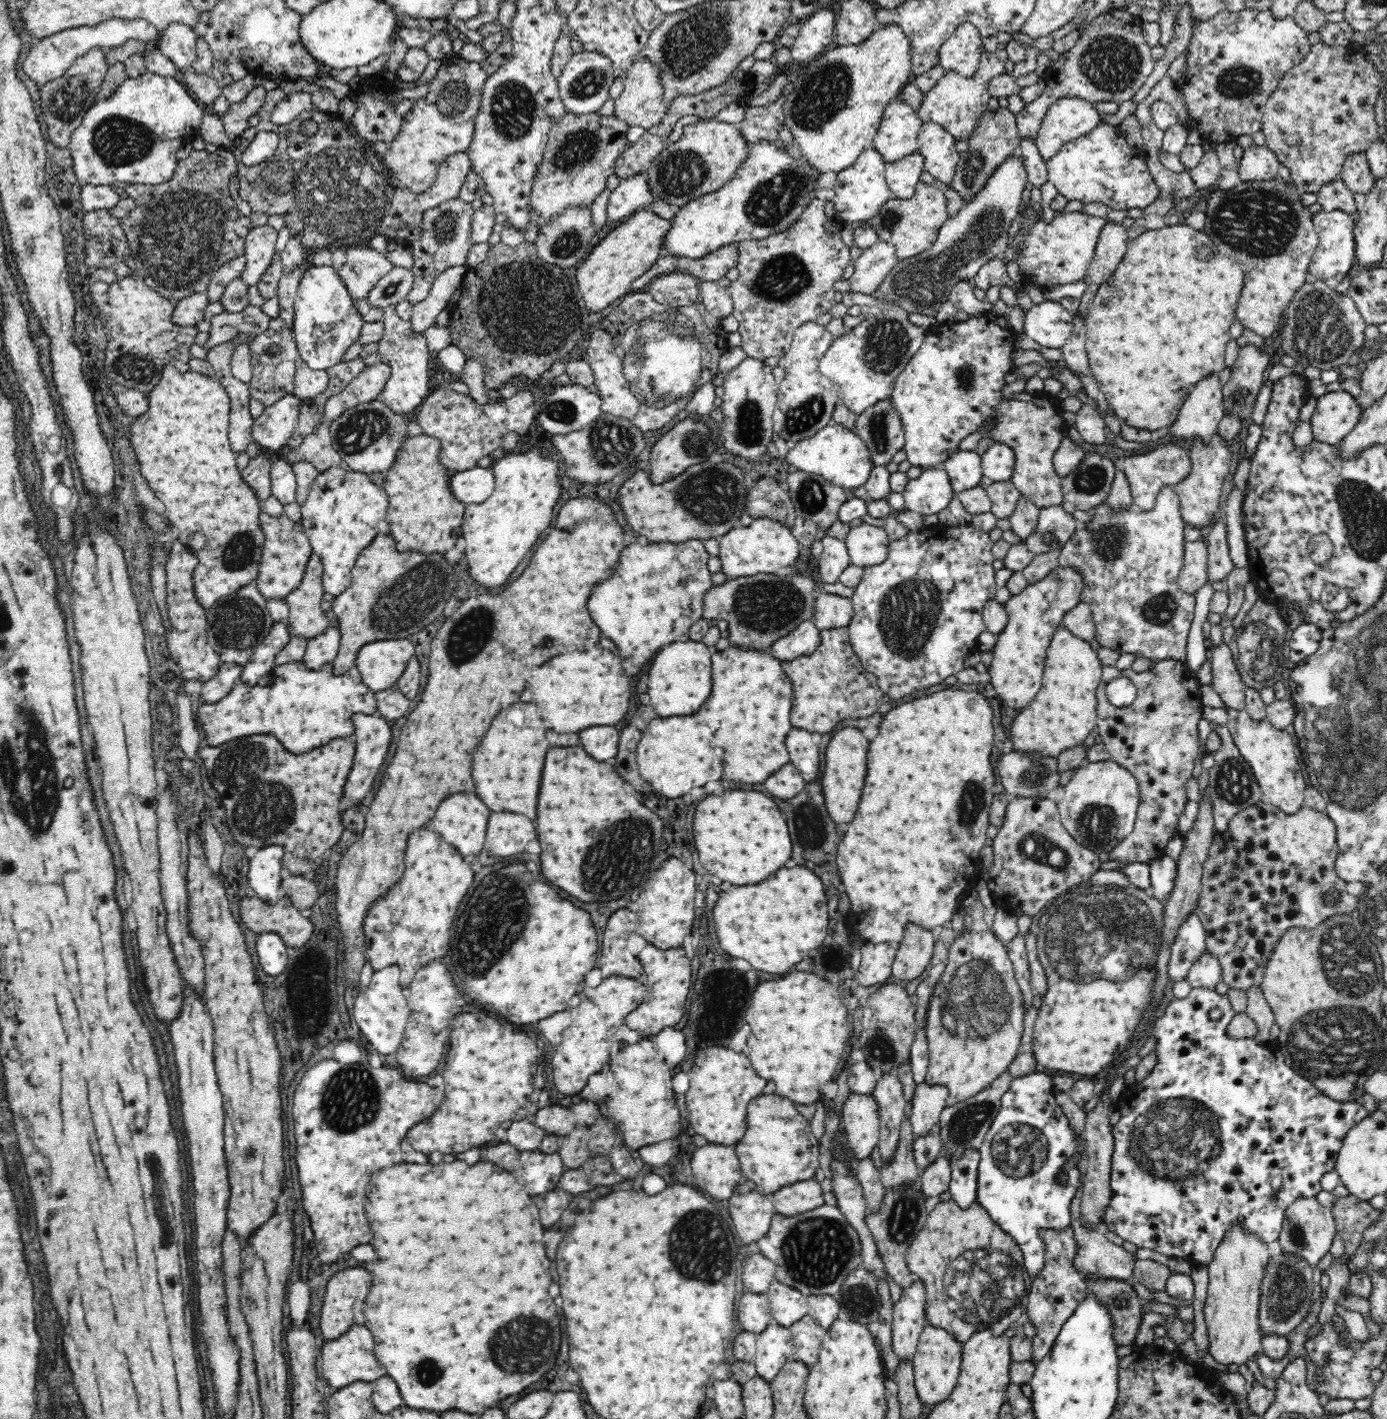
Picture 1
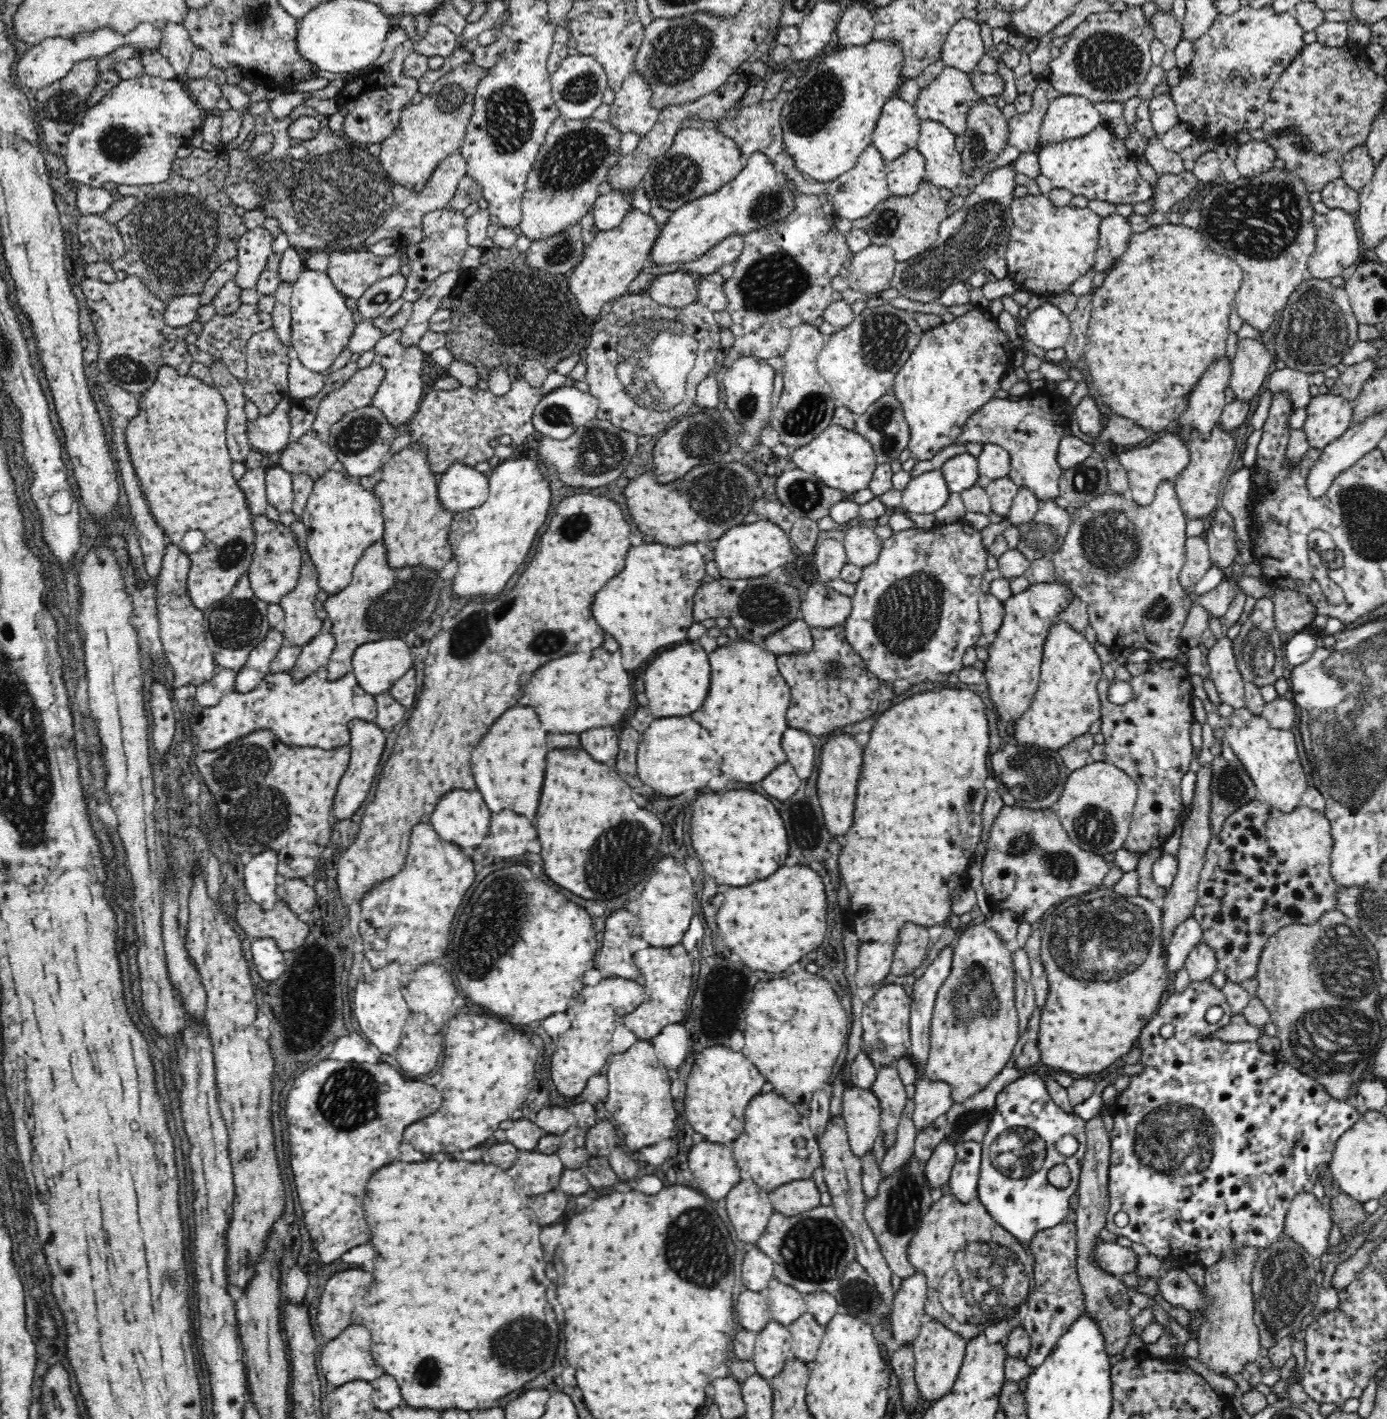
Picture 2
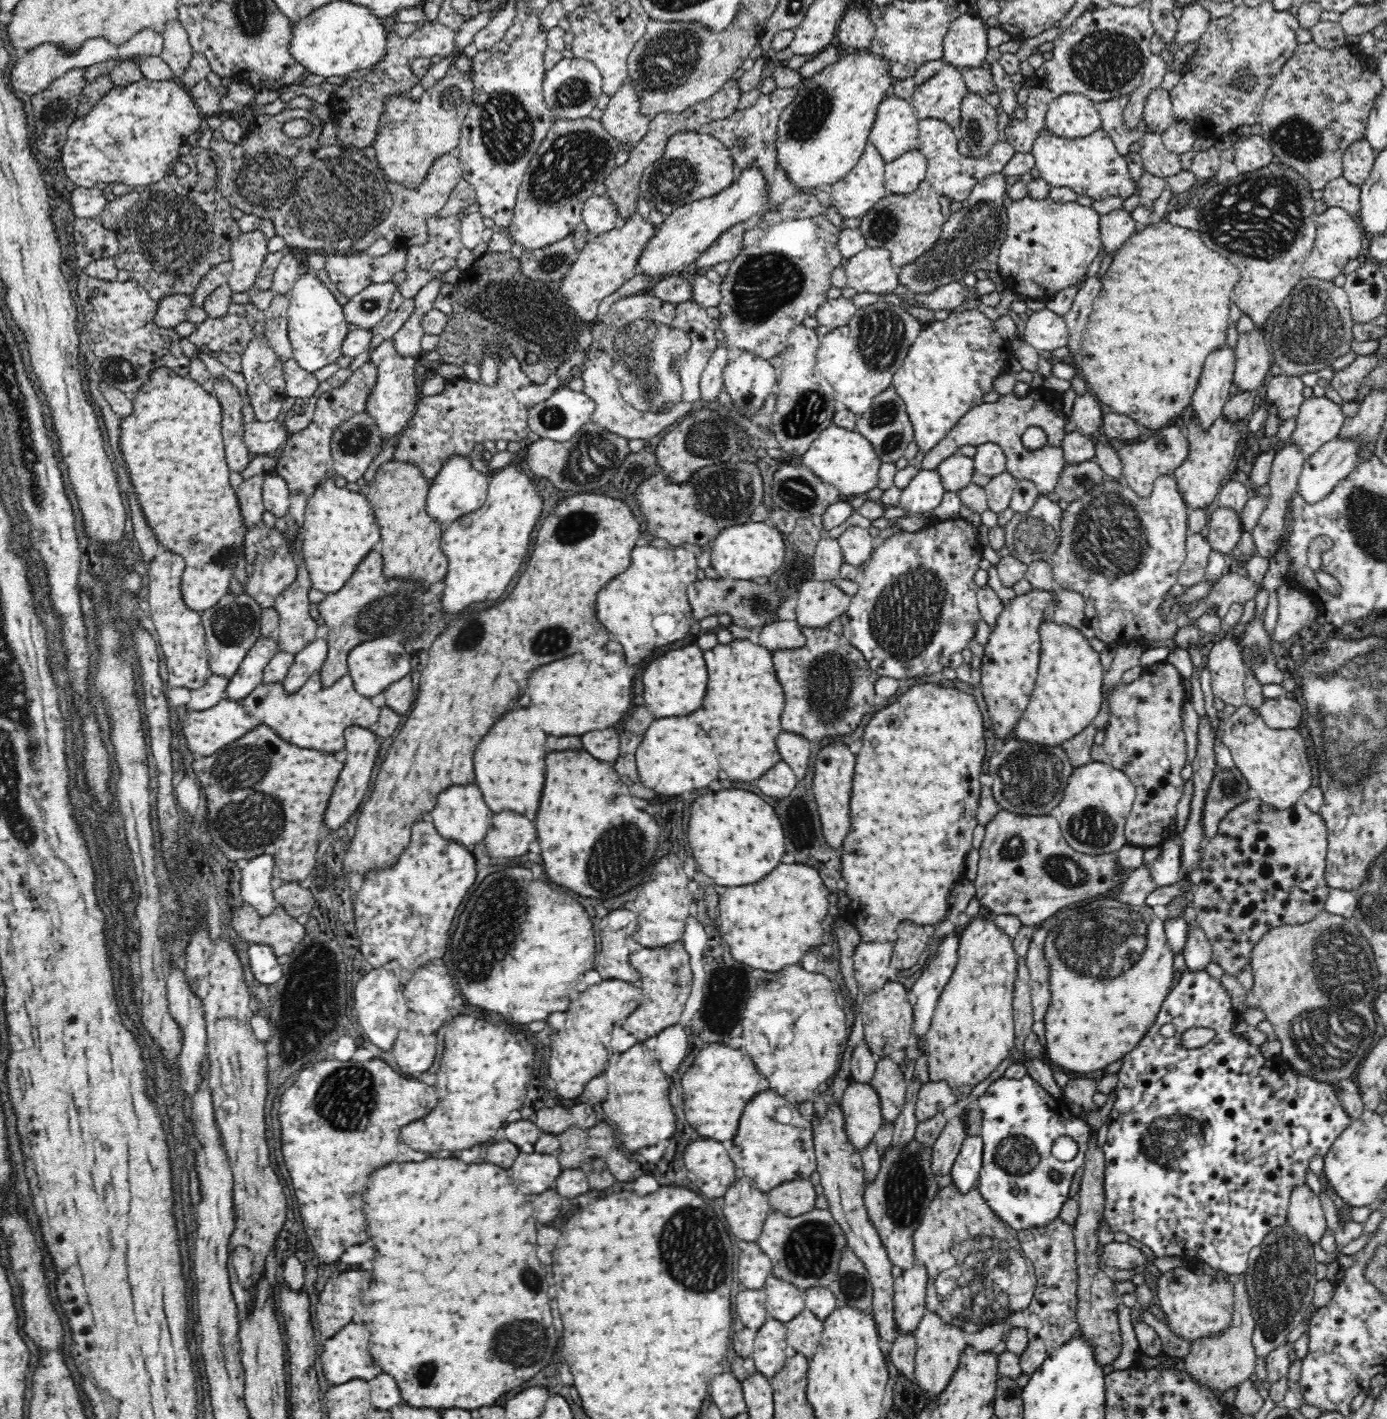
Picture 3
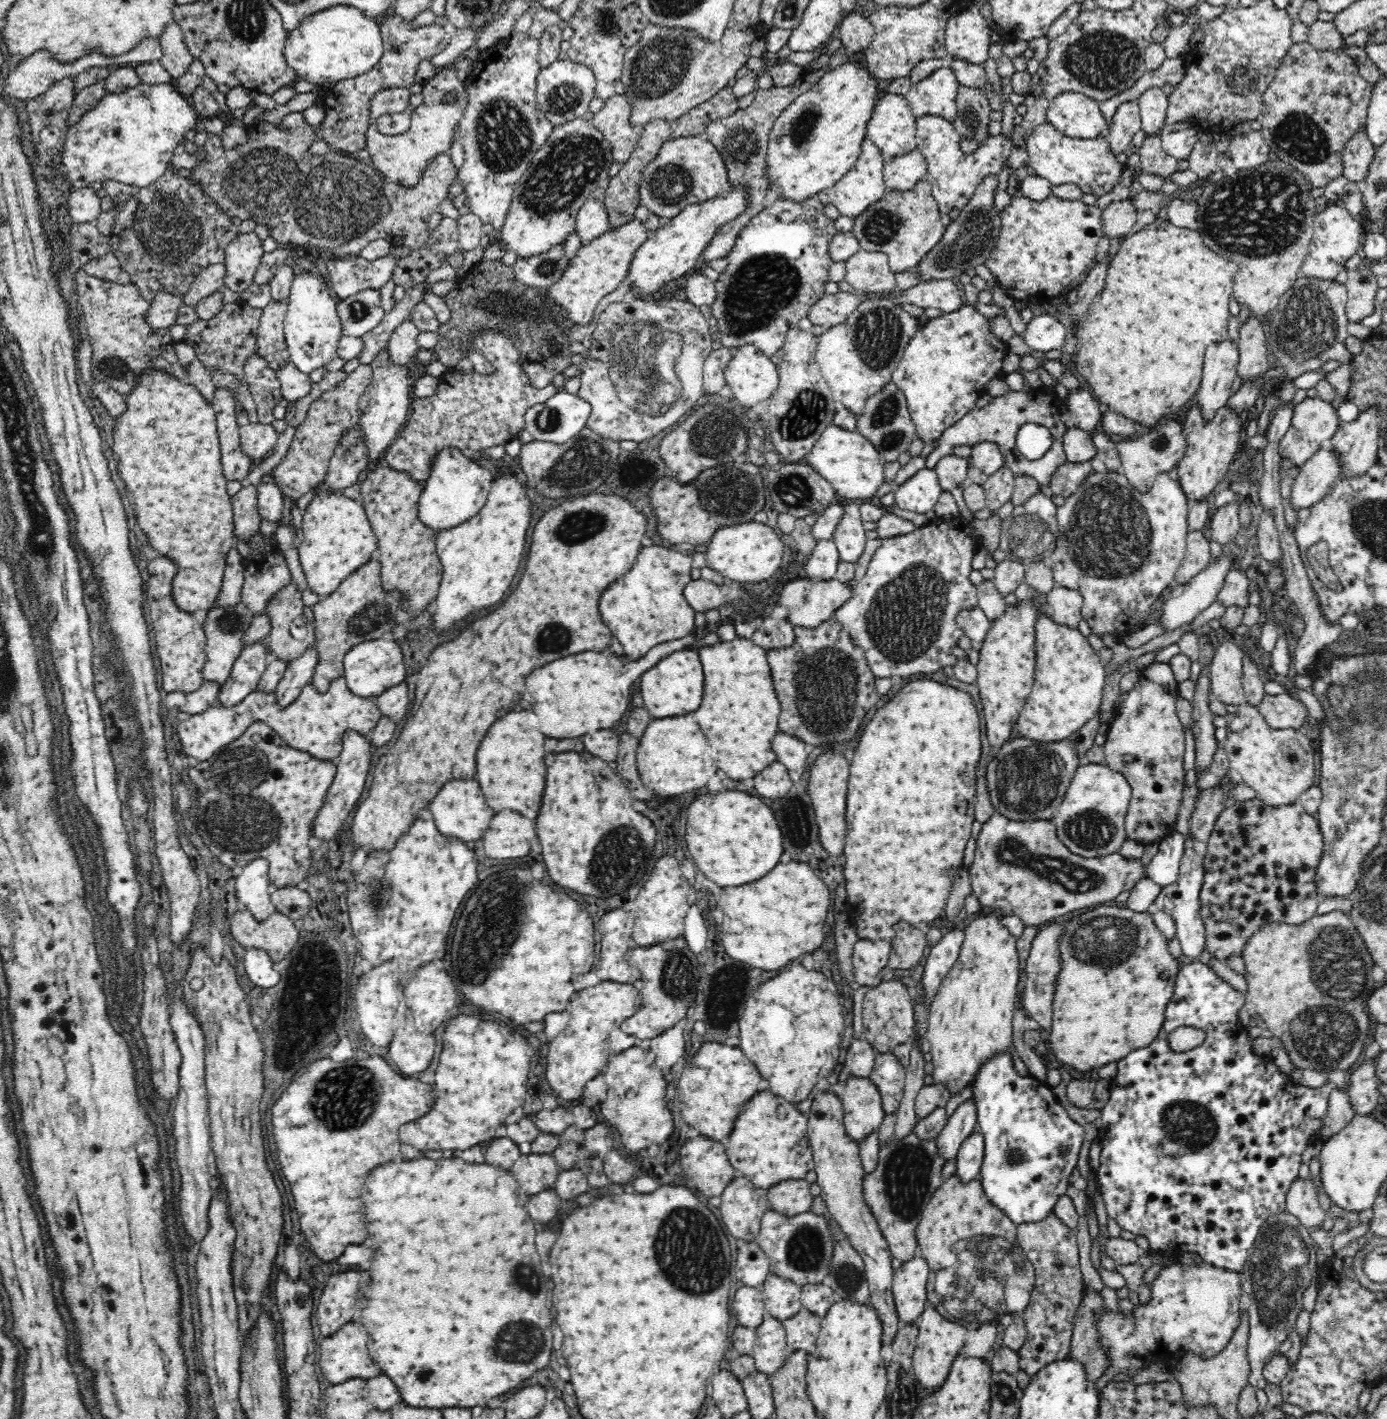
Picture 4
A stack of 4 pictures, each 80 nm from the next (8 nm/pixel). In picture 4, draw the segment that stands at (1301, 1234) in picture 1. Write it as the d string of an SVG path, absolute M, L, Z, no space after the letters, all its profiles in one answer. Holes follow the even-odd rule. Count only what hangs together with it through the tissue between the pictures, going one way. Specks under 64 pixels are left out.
M1296 1178L1286 1194L1287 1211L1293 1214L1302 1226L1318 1228L1322 1226L1326 1213L1320 1207L1318 1191L1310 1178Z

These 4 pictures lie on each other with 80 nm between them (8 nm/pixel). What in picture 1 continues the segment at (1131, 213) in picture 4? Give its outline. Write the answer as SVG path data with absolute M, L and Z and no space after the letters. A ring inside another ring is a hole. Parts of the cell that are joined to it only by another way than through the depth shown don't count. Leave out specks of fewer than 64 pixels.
M1106 219L1102 228L1093 261L1089 264L1085 280L1088 284L1102 284L1108 280L1124 255L1132 232L1123 223Z

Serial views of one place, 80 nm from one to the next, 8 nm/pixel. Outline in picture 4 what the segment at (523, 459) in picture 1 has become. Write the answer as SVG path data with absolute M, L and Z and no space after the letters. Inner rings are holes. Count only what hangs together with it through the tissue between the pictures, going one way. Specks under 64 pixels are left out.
M516 476L494 479L485 505L474 518L436 534L434 549L442 565L442 578L429 609L436 632L448 634L452 626L458 626L460 620L468 618L468 614L504 600L524 558L526 530L532 514L532 504L524 493L525 489Z

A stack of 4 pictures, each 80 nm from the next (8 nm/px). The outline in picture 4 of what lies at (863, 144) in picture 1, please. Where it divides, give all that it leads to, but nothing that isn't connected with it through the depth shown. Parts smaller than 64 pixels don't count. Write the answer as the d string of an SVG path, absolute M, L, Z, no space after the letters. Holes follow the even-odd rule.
M860 56L829 70L777 118L766 152L768 189L777 188L777 199L792 203L814 201L820 191L834 186L858 160L866 126L886 80L870 77Z

